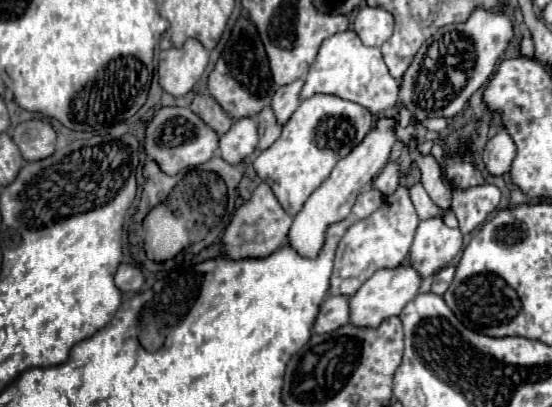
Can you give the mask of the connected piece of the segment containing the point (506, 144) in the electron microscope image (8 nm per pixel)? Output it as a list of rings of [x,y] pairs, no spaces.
[[[499,129],[485,147],[485,167],[491,175],[505,175],[515,159],[515,143],[505,129]]]

